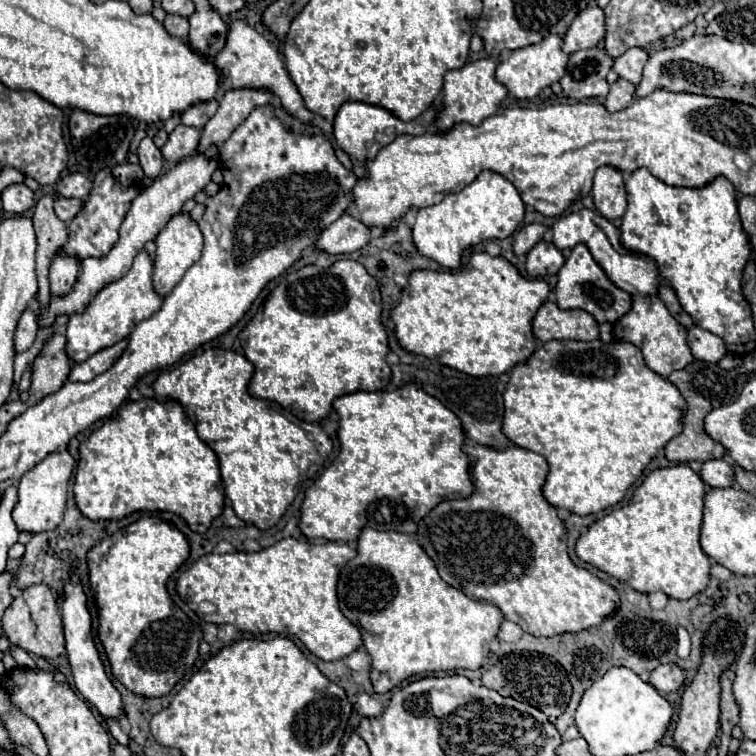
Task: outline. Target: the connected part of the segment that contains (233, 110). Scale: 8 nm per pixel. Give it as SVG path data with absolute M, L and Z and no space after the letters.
M231 89L223 93L219 101L219 111L203 127L201 141L195 153L205 153L211 145L223 145L231 137L235 127L243 123L243 119L247 119L251 109L269 105L271 99L273 95L261 89Z

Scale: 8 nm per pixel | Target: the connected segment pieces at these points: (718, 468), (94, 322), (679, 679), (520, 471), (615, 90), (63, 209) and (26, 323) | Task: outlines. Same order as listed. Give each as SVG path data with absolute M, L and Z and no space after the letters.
M713 459L703 463L703 471L701 471L701 479L711 485L711 487L731 487L733 479L735 479L735 469L733 465L729 465L723 459Z
M141 251L135 257L133 267L121 279L101 289L83 313L71 315L67 329L65 329L65 337L67 337L65 353L69 355L71 361L75 363L87 361L97 351L111 347L117 341L125 339L137 323L141 323L143 319L149 319L155 311L159 311L163 299L155 293L151 277L153 277L153 259L145 251Z
M659 665L651 677L649 677L649 683L661 691L663 695L671 693L671 691L677 691L683 683L685 683L685 671L677 665Z
M465 445L465 451L469 453L469 459L471 459L471 479L473 479L473 485L475 485L475 491L471 497L467 499L457 499L457 501L443 501L439 503L435 509L429 511L429 515L419 523L419 531L417 531L417 541L419 545L425 549L425 553L435 561L435 567L441 575L443 581L447 581L449 585L461 589L467 597L471 599L477 599L477 601L485 601L485 603L493 603L497 605L505 619L517 623L523 627L523 631L535 635L535 637L553 637L553 635L563 635L563 633L579 633L583 629L589 629L589 627L597 627L599 623L603 623L603 619L607 619L607 615L613 615L615 607L619 605L619 593L615 587L611 587L609 583L601 581L597 575L593 575L591 571L587 569L581 569L577 567L571 559L569 559L569 553L567 553L567 529L563 525L563 521L557 517L557 509L553 505L547 503L547 499L543 497L543 483L547 479L547 473L549 473L549 463L545 457L541 457L539 453L533 453L529 449L523 449L523 447L517 447L517 445L511 445L509 449L505 451L495 451L491 447L481 447L481 445Z
M619 79L611 85L609 89L609 95L605 97L605 107L613 113L613 111L621 111L625 109L627 105L631 105L633 101L633 95L635 95L635 85L625 81L625 79Z
M57 197L55 199L55 213L61 221L69 223L81 209L83 209L83 199L67 199L67 197Z
M27 309L21 315L17 331L15 331L15 351L17 353L23 353L33 345L33 341L37 337L37 329L39 329L37 327L37 317L35 317L35 313L31 309Z

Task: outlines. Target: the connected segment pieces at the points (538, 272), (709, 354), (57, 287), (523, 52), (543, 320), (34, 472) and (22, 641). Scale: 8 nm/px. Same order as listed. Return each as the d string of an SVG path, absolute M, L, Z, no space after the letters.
M537 243L529 253L527 253L527 273L529 277L545 277L545 275L555 275L565 263L565 255L553 245L553 243Z
M697 325L687 329L687 337L689 337L689 345L691 345L691 351L693 351L693 357L699 359L699 361L719 363L723 359L723 355L727 353L723 339L719 339L717 335L713 335L709 331L703 331Z
M61 249L51 257L51 267L49 267L49 281L51 281L51 291L55 295L67 293L75 279L79 275L79 261Z
M549 35L535 45L515 49L505 61L499 63L497 73L495 73L497 81L503 83L509 89L509 93L515 95L517 99L533 99L543 87L549 87L551 83L559 81L565 75L569 55L561 49L561 45L563 45L563 37Z
M545 301L533 319L533 333L541 343L551 339L593 341L599 339L599 323L587 311L563 311L555 301Z
M55 451L49 453L43 461L39 461L35 467L31 467L19 481L19 503L13 511L13 519L17 523L19 531L51 531L63 521L63 513L67 507L67 487L69 479L75 467L75 459L69 455L69 451Z
M31 585L31 587L23 589L23 593L19 597L13 599L13 603L7 607L5 617L3 617L3 631L13 645L17 645L37 657L55 659L65 653L63 623L61 623L57 599L47 585Z

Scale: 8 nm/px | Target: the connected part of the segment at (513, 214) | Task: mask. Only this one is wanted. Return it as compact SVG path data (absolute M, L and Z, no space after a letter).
M483 171L471 185L455 195L445 195L441 203L419 209L413 225L413 243L421 255L437 261L443 267L457 269L467 247L489 239L509 237L523 221L523 201L515 187L499 173Z

